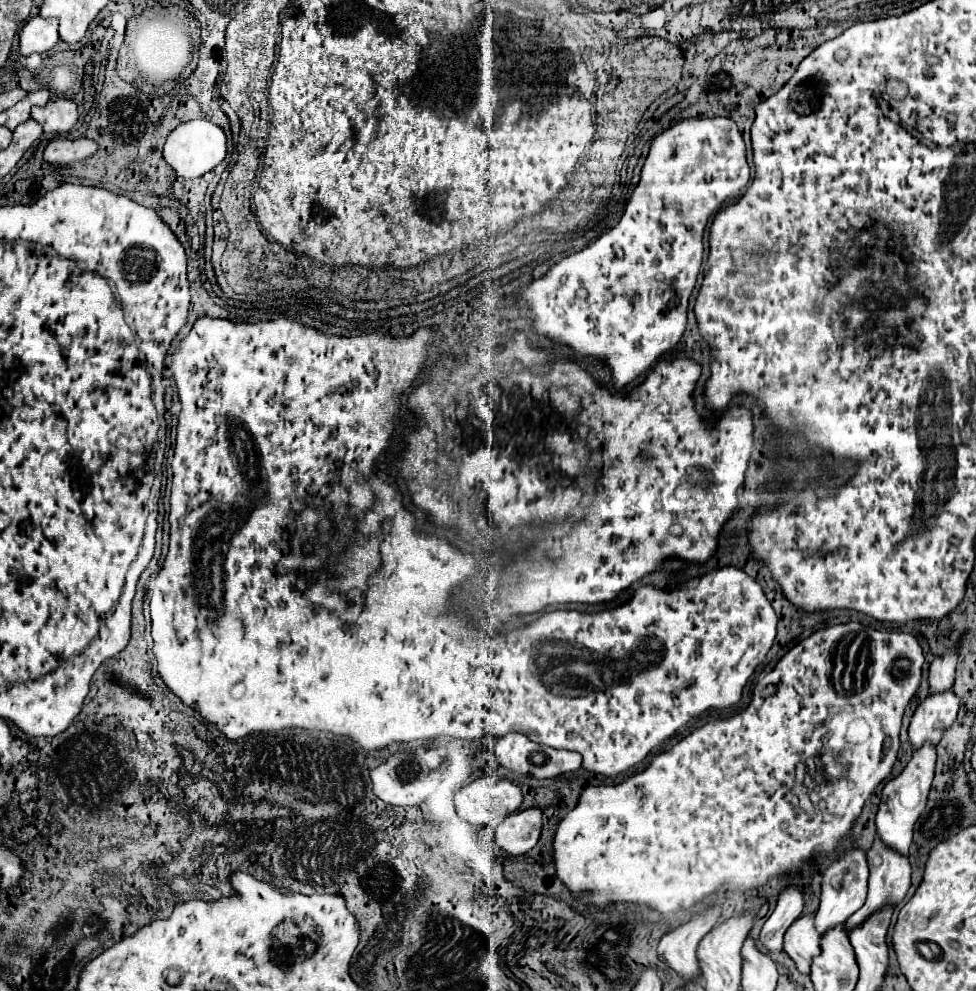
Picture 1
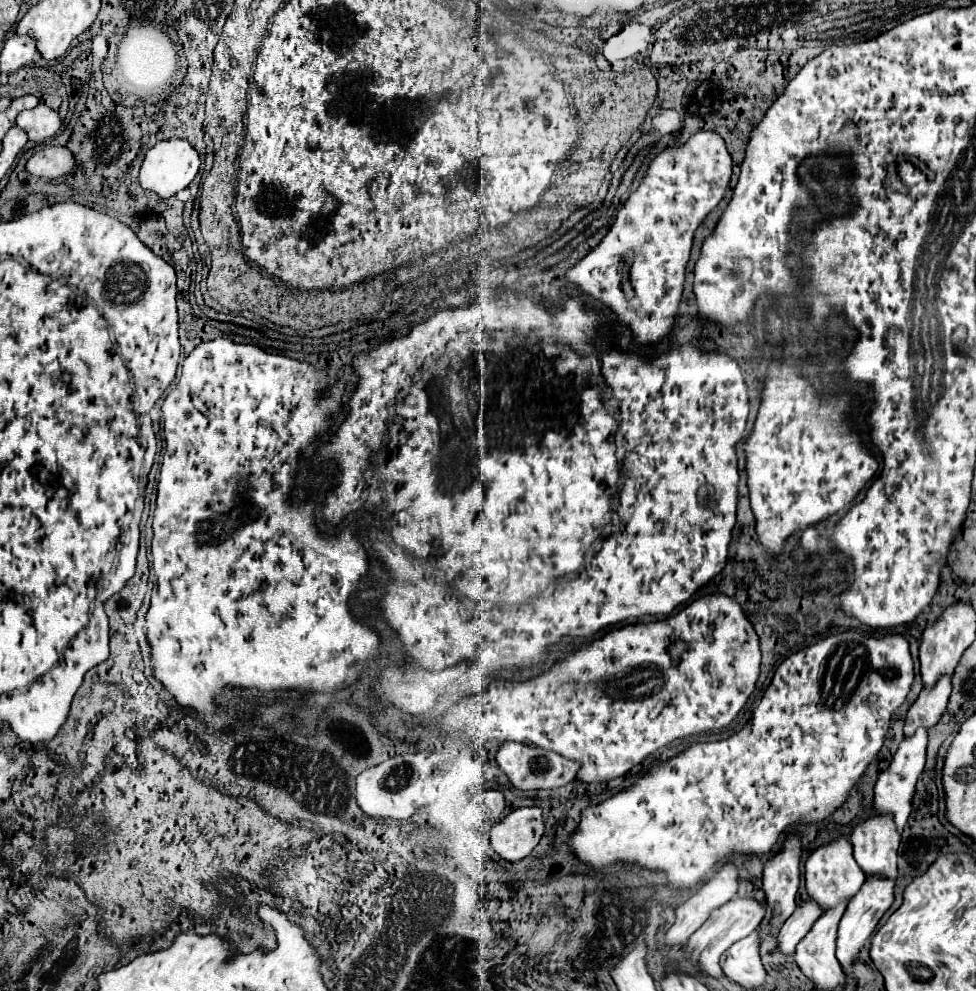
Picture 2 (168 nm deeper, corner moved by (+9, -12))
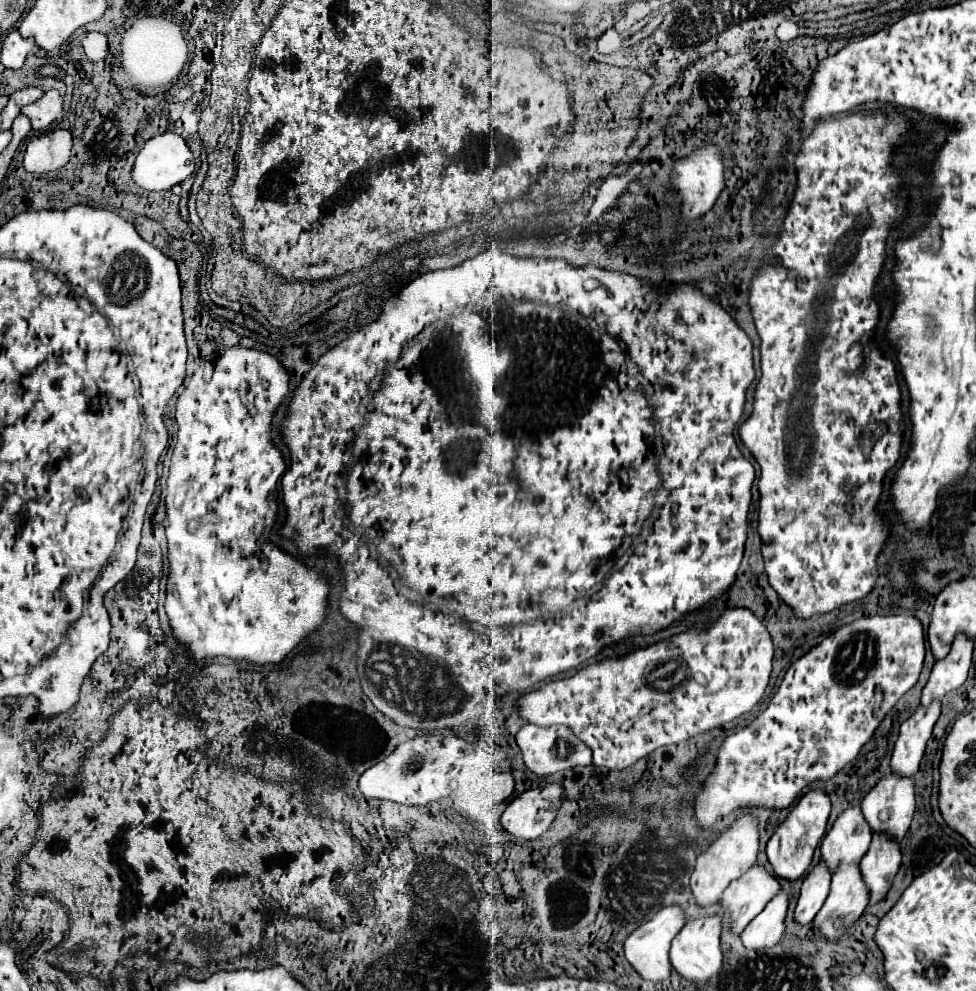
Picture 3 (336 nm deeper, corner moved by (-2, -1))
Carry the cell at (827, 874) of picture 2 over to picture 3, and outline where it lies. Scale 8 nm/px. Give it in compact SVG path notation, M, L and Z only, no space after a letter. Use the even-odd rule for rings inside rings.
M848 808L838 816L830 832L824 836L820 844L822 860L830 868L830 872L836 872L836 866L840 866L840 862L860 864L862 856L868 852L870 840L872 832L860 808Z

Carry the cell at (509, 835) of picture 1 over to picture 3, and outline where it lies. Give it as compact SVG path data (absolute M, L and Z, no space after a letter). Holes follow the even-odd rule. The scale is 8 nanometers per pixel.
M550 784L516 796L502 814L502 828L520 840L540 838L560 810L562 786Z

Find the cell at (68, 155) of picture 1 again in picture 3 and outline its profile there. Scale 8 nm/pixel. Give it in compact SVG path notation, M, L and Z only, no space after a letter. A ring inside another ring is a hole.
M52 130L28 142L24 168L36 174L60 170L62 166L68 164L70 150L72 150L70 130Z

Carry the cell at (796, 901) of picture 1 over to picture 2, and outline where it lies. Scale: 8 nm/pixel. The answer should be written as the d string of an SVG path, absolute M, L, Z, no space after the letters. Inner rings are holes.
M795 831L787 833L781 851L773 855L763 867L763 891L767 897L767 905L773 911L771 919L773 931L777 931L797 907L795 895L799 887L801 851L803 851L801 835Z

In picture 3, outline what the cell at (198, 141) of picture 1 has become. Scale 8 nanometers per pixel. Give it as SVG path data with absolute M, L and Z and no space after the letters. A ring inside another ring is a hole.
M164 132L160 136L150 138L144 144L140 154L136 156L132 178L138 186L158 192L158 190L170 190L172 186L180 184L182 180L192 176L194 170L196 170L196 158L194 158L192 150L188 148L186 140L180 138L180 134L176 134L176 132Z

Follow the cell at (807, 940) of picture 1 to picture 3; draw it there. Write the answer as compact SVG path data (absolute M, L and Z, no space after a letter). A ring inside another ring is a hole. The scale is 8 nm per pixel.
M820 862L802 882L800 898L794 910L794 920L802 926L810 924L814 916L820 912L820 906L824 906L826 898L830 894L830 870L824 862Z

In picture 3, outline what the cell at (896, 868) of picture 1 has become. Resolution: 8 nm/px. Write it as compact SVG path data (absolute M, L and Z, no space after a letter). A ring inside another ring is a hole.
M888 774L862 800L862 814L874 834L884 834L890 840L900 844L902 838L906 836L912 816L914 816L914 780L912 778L896 778L894 774Z

